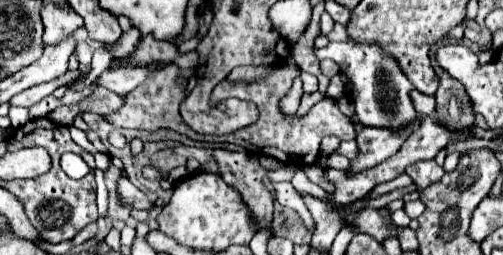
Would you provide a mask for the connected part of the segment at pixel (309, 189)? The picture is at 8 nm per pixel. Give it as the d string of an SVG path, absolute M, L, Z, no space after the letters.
M301 167L295 169L292 184L299 193L309 193L309 195L313 195L313 197L317 197L317 199L321 199L323 195L327 195L319 185L315 185L315 183L311 183L311 181L307 179L307 175L305 175L305 171L303 171Z

